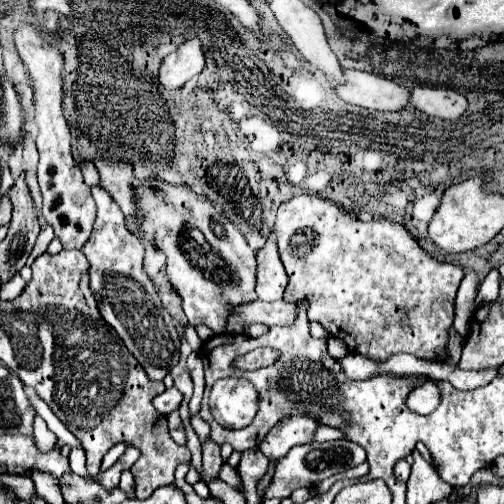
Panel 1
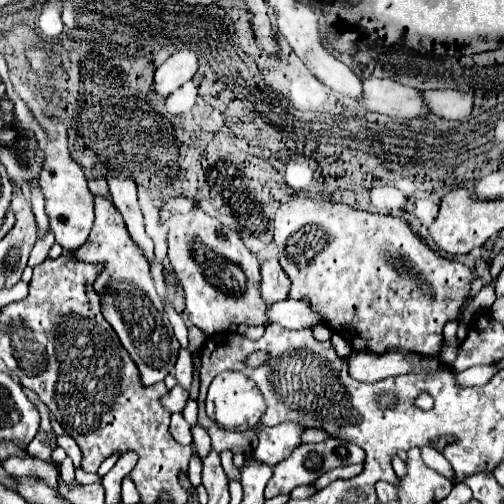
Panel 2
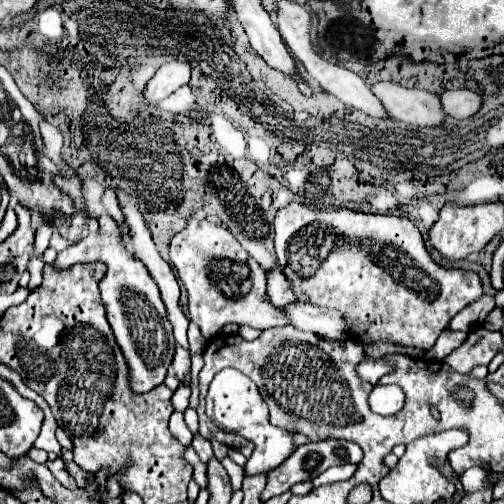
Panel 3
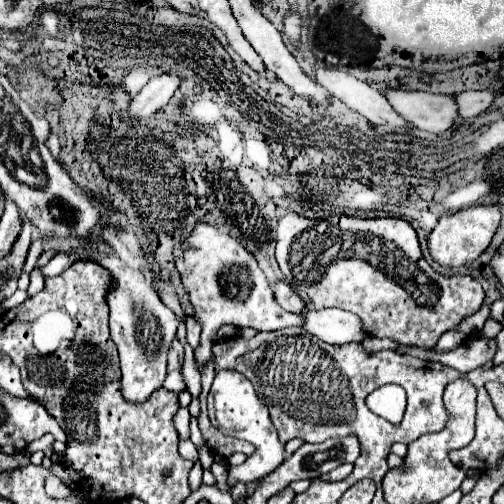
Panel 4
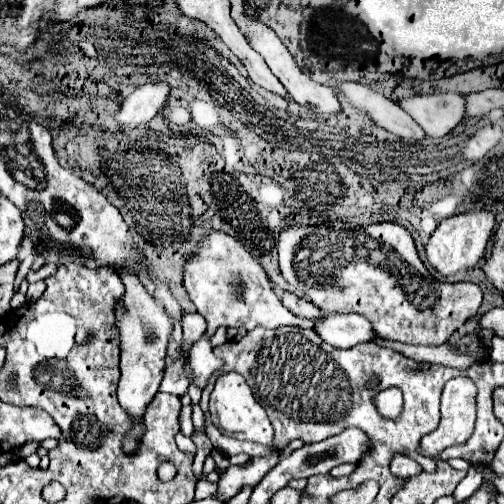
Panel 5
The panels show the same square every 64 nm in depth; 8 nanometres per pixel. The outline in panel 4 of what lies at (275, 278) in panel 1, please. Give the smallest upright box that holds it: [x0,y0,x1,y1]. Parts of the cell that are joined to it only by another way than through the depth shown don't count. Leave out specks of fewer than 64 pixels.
[272,282,306,314]

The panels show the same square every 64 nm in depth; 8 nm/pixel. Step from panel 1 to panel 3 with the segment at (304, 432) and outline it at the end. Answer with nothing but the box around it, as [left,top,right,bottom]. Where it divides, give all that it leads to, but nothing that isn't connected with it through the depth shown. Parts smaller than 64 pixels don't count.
[205,368,294,474]

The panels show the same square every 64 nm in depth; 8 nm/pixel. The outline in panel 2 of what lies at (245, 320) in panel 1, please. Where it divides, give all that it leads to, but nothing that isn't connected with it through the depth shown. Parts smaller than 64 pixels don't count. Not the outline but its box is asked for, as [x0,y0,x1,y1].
[268,300,322,328]

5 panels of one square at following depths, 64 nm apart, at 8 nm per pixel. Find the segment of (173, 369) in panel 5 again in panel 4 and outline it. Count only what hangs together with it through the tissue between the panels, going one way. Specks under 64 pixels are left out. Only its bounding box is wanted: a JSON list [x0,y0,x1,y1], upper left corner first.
[164,370,186,392]

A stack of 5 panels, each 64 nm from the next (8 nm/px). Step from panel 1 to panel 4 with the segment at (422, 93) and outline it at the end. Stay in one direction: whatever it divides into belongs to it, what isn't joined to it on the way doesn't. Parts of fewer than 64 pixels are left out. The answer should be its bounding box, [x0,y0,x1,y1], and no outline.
[454,90,492,118]

